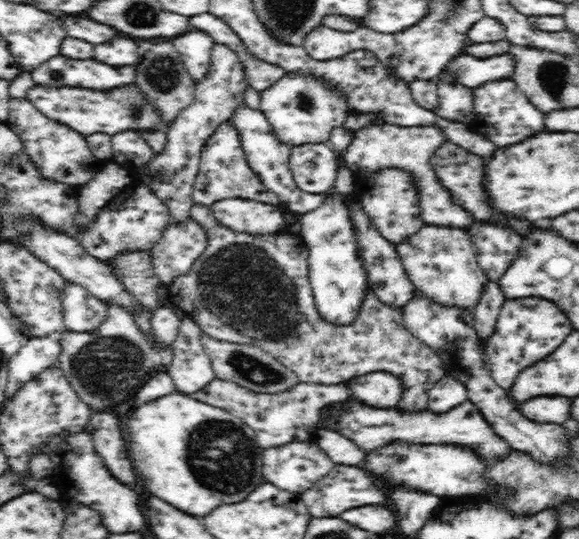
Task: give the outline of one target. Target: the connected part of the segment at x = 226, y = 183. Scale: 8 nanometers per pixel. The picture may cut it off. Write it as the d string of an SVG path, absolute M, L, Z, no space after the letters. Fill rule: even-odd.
M231 119L224 121L218 127L219 129L206 141L200 155L199 171L191 193L193 203L210 207L222 199L238 199L239 197L278 206L278 196L268 191L260 178L250 169L242 149L240 136L231 123Z

